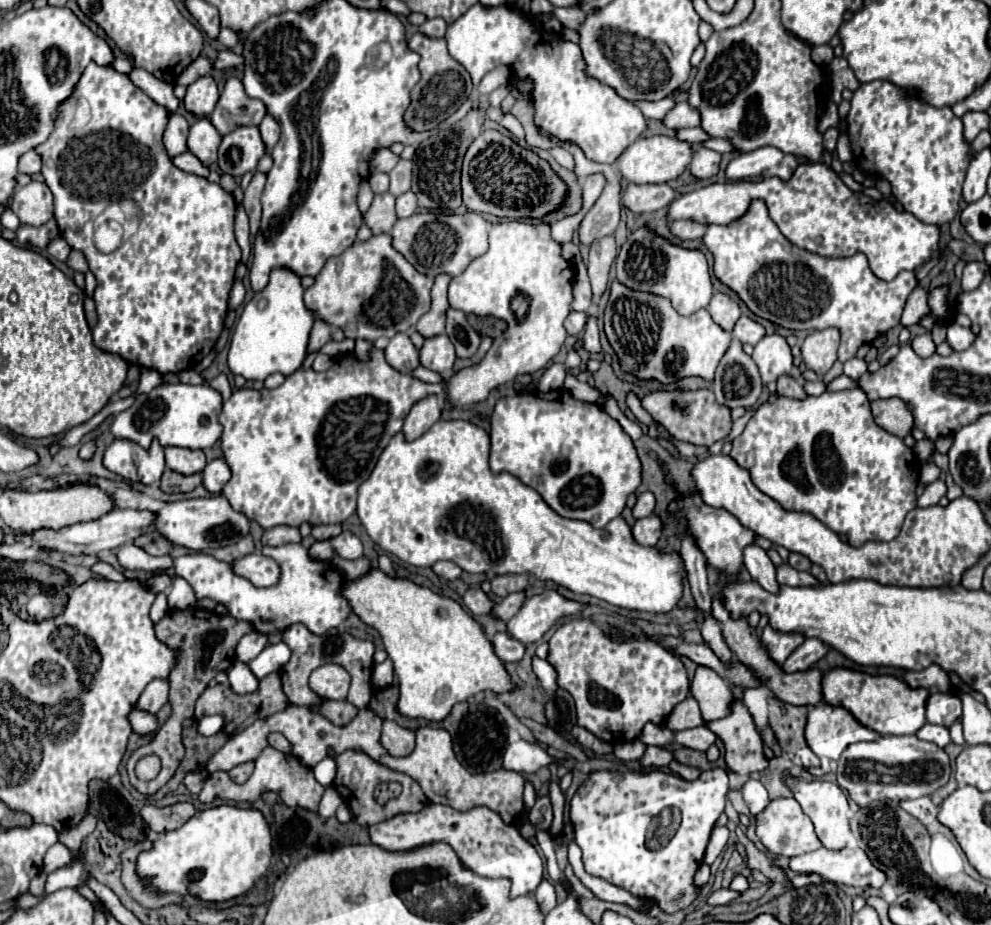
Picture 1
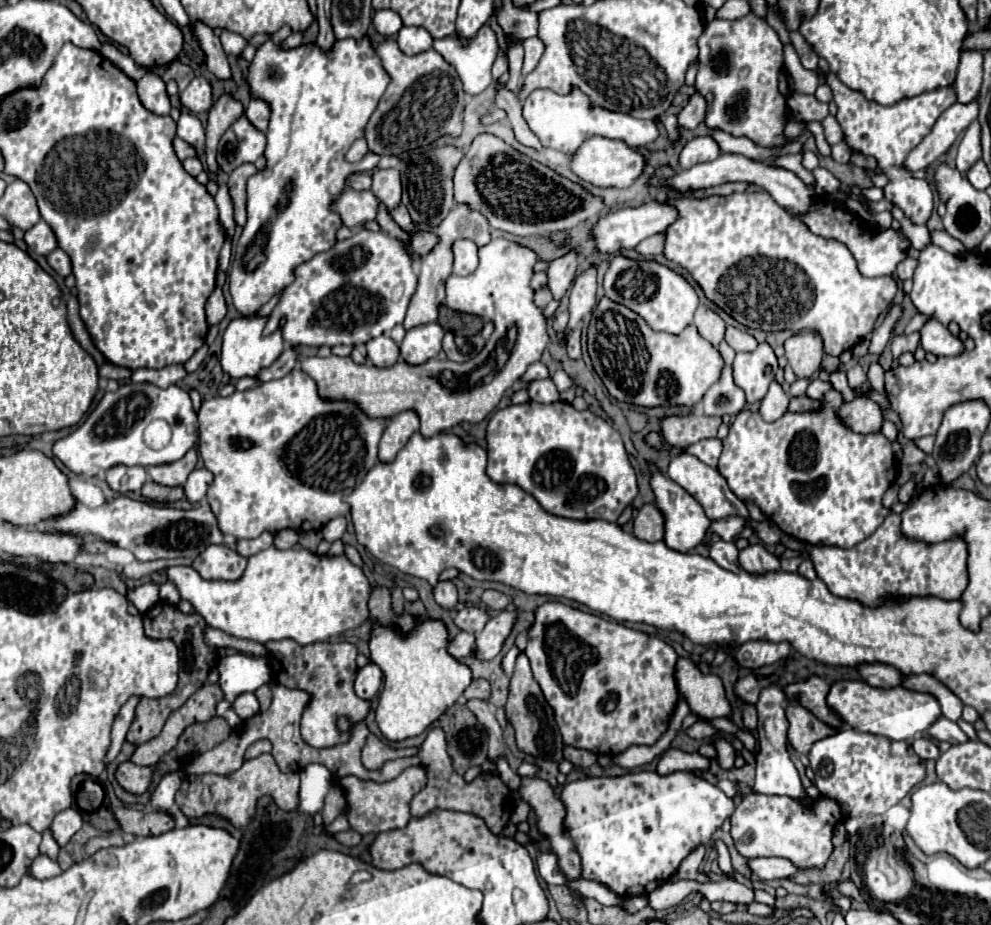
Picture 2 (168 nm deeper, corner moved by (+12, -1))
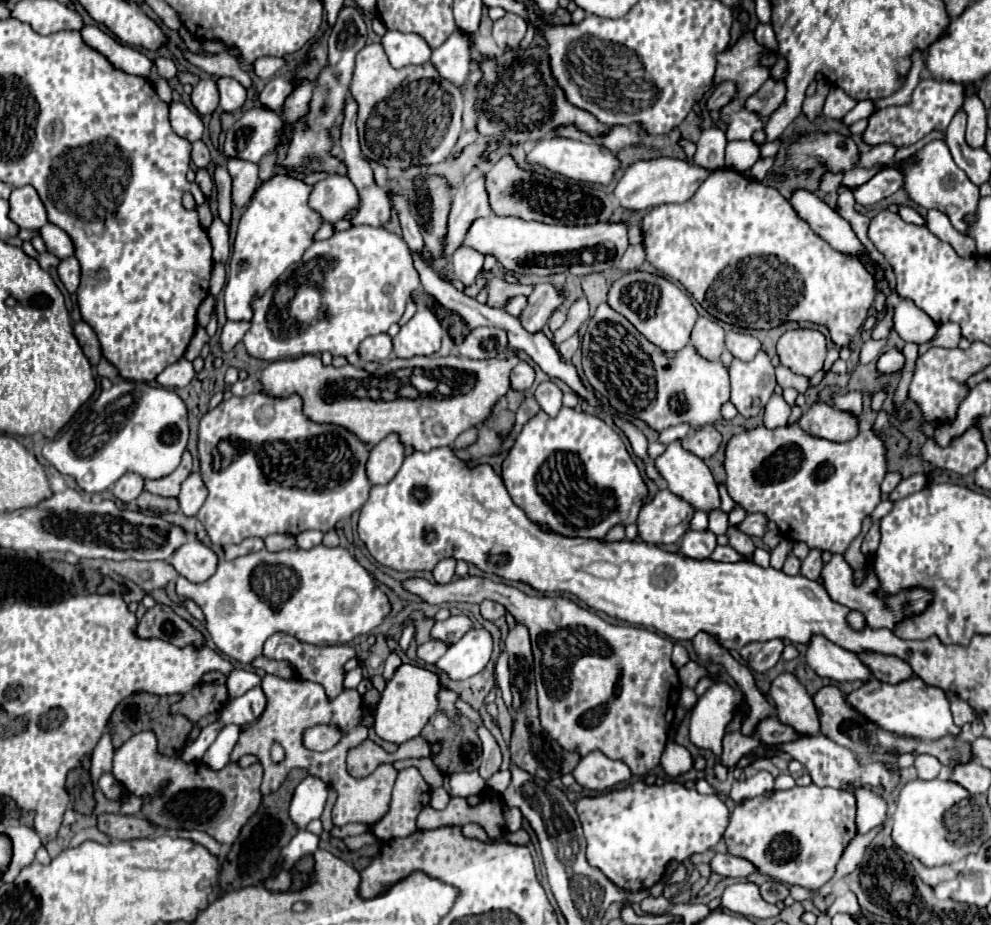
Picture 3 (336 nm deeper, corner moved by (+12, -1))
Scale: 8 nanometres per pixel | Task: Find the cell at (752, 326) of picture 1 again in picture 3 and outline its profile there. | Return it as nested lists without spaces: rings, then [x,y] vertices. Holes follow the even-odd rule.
[[[728,332],[726,334],[726,348],[732,352],[732,356],[748,362],[760,350],[760,342],[754,336],[748,336],[748,334]]]

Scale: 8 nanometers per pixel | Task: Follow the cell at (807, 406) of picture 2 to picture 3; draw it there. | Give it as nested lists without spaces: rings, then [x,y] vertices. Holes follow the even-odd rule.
[[[814,402],[798,420],[798,424],[814,436],[834,440],[834,442],[846,442],[858,436],[860,432],[860,420],[858,416],[850,412],[842,412],[830,404]]]

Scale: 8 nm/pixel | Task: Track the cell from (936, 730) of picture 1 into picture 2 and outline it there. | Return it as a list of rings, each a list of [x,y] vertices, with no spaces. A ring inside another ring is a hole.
[[[916,738],[912,742],[912,748],[914,752],[922,758],[922,760],[938,760],[940,756],[940,750],[936,748],[936,744],[932,740],[924,740],[924,738]]]

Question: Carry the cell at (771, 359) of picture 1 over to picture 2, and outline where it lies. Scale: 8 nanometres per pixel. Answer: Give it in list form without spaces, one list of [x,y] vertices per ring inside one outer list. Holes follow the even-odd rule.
[[[760,344],[750,354],[740,352],[732,362],[734,382],[738,388],[744,390],[748,404],[760,402],[766,396],[768,386],[774,380],[776,372],[778,362],[770,344]]]

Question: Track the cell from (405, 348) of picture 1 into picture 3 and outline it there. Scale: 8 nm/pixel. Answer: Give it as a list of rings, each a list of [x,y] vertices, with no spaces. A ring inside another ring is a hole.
[[[388,334],[370,336],[370,338],[366,338],[360,344],[358,354],[366,362],[382,362],[382,360],[388,360],[392,356],[392,338]]]

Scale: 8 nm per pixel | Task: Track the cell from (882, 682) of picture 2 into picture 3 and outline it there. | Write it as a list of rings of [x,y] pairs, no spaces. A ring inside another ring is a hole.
[[[822,636],[812,638],[806,652],[806,660],[816,670],[818,676],[832,678],[838,682],[846,680],[868,682],[872,676],[872,670],[858,658],[858,654],[844,650]]]

